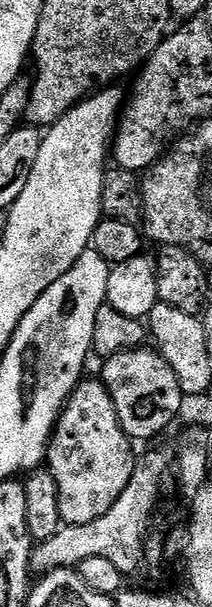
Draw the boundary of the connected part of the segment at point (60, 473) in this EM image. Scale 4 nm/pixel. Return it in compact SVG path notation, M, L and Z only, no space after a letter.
M81 380L76 386L56 421L56 429L52 432L52 438L48 440L46 468L56 480L60 496L60 519L64 525L94 523L102 519L102 515L106 515L106 511L110 511L110 507L118 503L118 495L126 491L138 460L138 454L132 450L134 448L132 438L122 431L118 411L114 411L114 403L110 399L108 388L103 380L88 380Z

